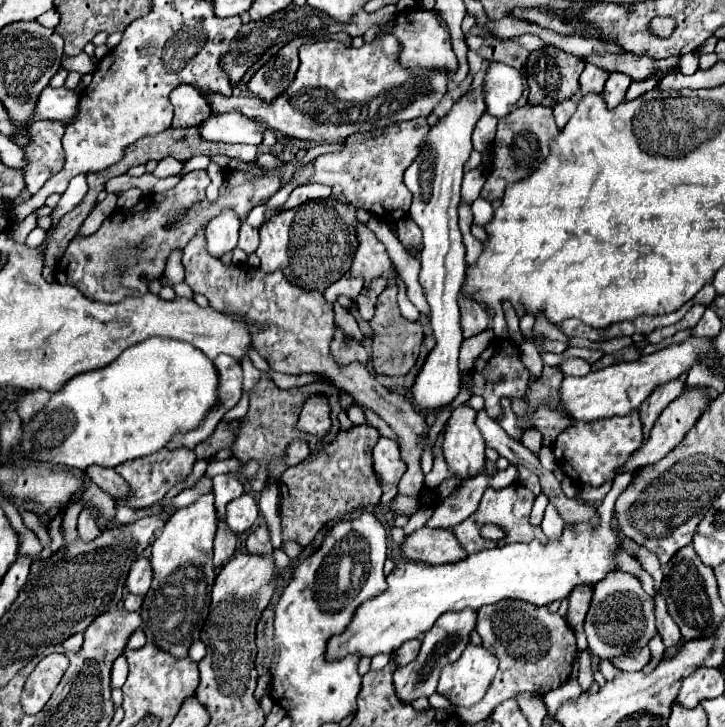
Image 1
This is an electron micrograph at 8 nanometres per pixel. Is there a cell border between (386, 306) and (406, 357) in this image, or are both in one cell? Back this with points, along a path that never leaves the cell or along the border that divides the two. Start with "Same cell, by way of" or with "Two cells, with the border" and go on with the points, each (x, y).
Same cell, by way of (393, 334)

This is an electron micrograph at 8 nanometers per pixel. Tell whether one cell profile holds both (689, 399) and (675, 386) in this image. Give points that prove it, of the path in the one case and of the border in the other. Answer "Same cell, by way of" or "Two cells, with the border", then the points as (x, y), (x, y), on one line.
Two cells, with the border (643, 441), (648, 439), (649, 431), (654, 427), (660, 414), (686, 388)

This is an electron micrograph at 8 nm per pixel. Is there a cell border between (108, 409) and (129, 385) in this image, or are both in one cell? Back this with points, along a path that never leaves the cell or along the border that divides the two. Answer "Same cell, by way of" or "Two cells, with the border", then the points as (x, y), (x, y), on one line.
Same cell, by way of (115, 395)

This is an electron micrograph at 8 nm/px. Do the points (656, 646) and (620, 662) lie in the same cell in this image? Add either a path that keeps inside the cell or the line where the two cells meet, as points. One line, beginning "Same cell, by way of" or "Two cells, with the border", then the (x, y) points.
Two cells, with the border (642, 671), (642, 669), (645, 666), (647, 666), (649, 664), (649, 661), (651, 660), (651, 652), (649, 651), (648, 645)

